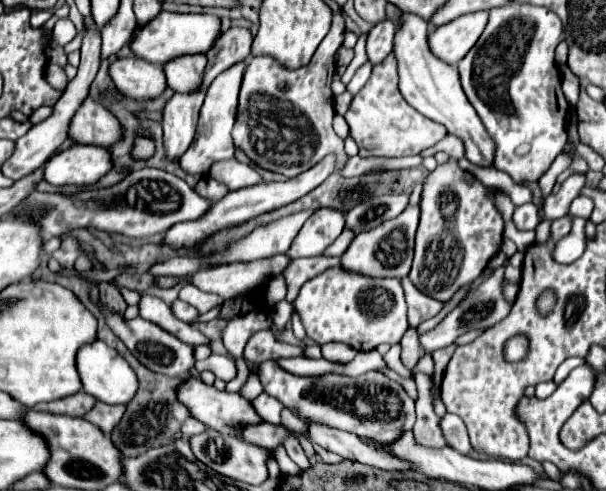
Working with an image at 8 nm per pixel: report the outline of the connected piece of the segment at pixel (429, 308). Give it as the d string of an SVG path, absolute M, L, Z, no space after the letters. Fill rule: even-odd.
M402 278L402 286L404 286L404 294L406 294L406 304L408 304L408 322L410 324L420 324L428 318L432 318L434 314L438 314L442 310L442 302L422 294L412 282L410 278Z

